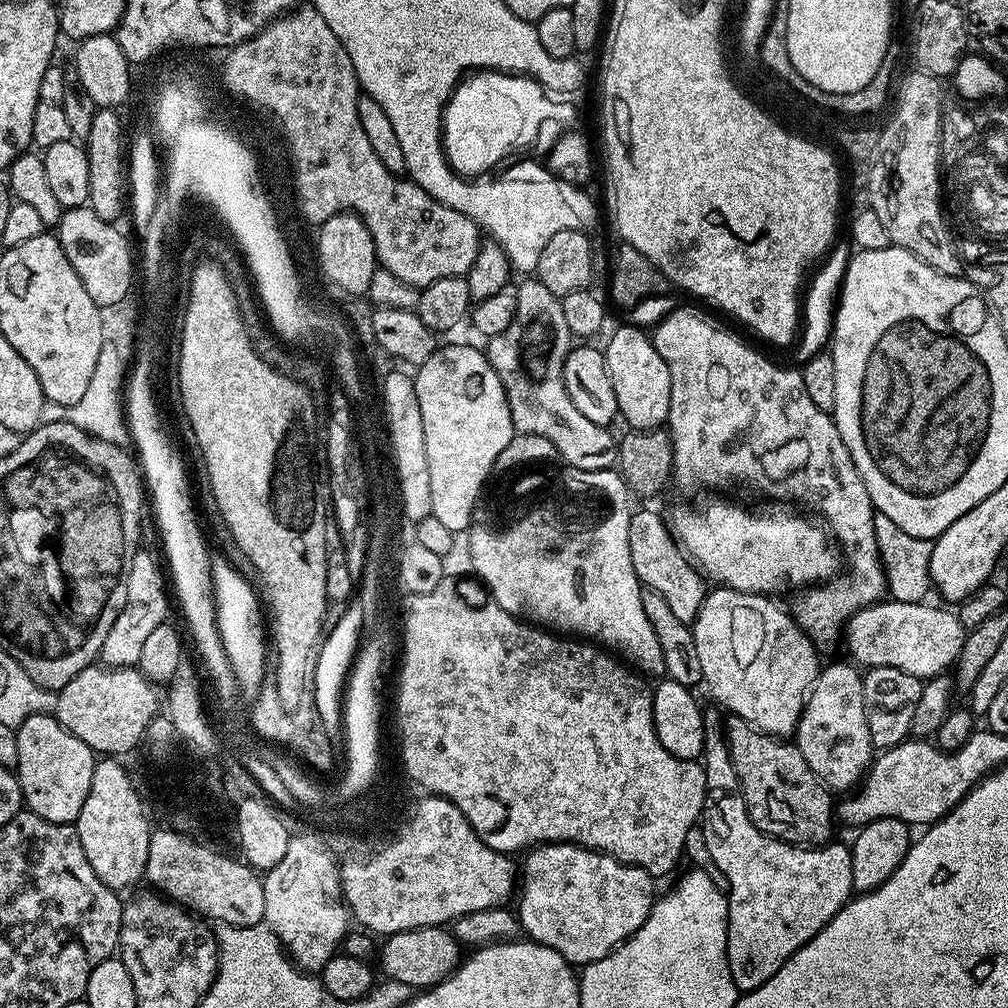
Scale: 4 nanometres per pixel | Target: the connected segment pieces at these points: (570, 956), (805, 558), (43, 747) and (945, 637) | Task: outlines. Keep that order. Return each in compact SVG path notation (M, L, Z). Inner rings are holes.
M538 844L525 856L528 857L518 876L520 901L514 907L514 915L529 941L553 948L573 966L606 958L606 954L640 929L658 899L658 891L652 885L655 884L654 877L649 872L578 844Z
M712 500L701 508L695 508L692 504L676 504L666 512L666 520L672 536L688 560L709 581L712 579L713 585L722 588L733 588L739 592L777 594L776 592L784 592L787 588L800 590L805 586L823 584L841 571L842 553L823 523L817 522L811 515L799 516L798 513L791 512L788 509L791 507L788 506L768 507L772 508L751 512L740 504L730 504L726 500Z
M52 714L26 718L16 729L16 737L18 762L14 771L27 811L52 823L75 825L78 814L82 814L82 802L90 794L90 782L94 782L97 753L82 738L74 738Z
M888 598L879 604L858 610L848 619L846 640L848 636L848 652L857 665L865 669L878 666L894 666L894 670L906 670L906 674L914 674L922 682L933 676L945 675L955 665L964 645L966 629L962 626L959 615L948 608L935 608L929 602L898 602Z

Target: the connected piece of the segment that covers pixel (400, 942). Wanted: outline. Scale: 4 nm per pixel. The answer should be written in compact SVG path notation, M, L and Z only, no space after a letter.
M447 927L402 930L387 937L380 948L380 968L394 982L406 982L414 990L427 990L440 984L462 963L462 946Z

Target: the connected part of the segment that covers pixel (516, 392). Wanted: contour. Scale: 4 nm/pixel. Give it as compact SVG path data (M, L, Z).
M528 278L521 288L515 289L516 309L514 322L502 330L502 334L491 337L487 341L486 358L490 366L494 366L495 375L500 379L500 387L506 394L506 402L510 406L508 415L511 427L522 436L541 436L546 438L556 448L556 455L570 468L580 468L583 472L597 472L603 468L612 468L618 460L618 440L608 433L609 429L603 424L590 422L570 402L570 394L566 394L564 381L564 363L569 352L574 347L574 337L566 326L566 318L562 315L561 297L550 294L546 286L535 278Z

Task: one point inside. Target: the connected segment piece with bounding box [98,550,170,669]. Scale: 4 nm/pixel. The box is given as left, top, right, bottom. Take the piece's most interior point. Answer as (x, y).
(146, 606)

